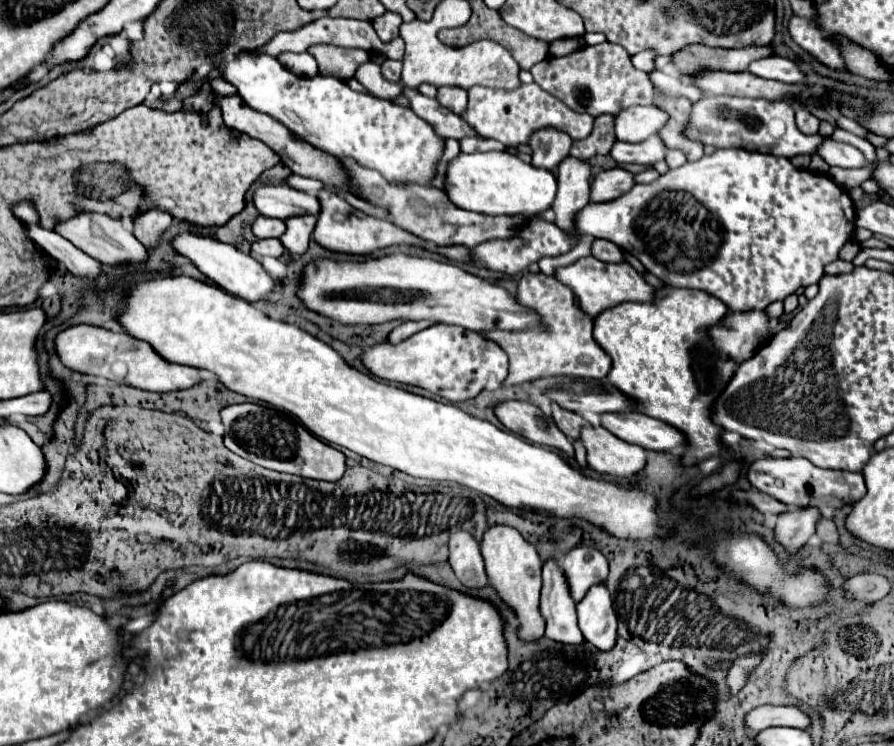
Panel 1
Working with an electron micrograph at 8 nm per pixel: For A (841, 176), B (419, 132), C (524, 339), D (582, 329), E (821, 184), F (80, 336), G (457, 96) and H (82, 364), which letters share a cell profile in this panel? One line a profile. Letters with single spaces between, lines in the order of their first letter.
A
B
C D
E
F H
G

